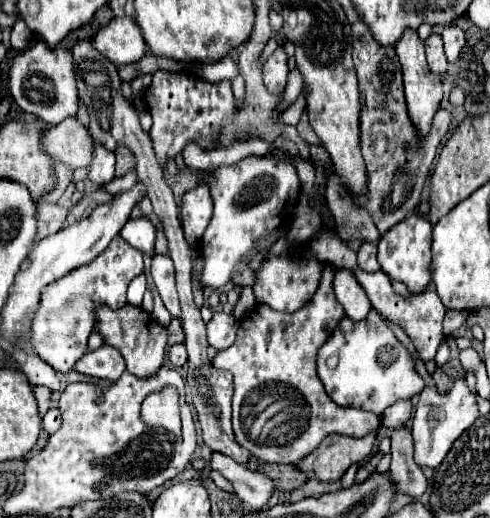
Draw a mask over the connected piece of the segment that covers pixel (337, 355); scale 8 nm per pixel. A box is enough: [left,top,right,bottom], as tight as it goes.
[316,309,426,415]

